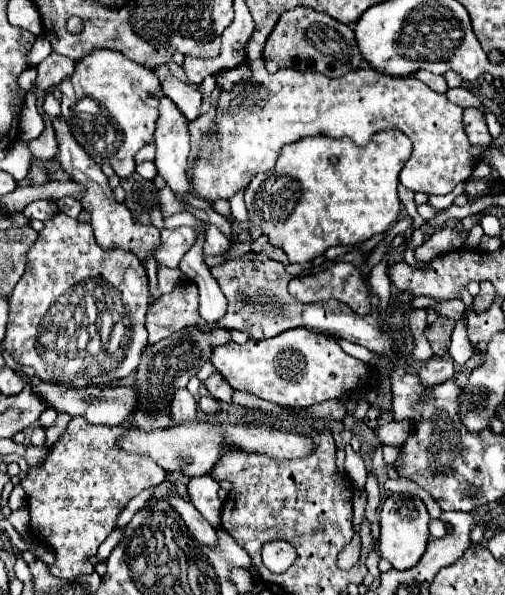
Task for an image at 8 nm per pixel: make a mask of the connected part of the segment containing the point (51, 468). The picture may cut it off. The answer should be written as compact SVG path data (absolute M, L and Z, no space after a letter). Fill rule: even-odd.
M71 419L47 459L31 467L21 481L29 497L31 535L55 551L57 561L49 571L61 579L73 579L93 571L89 557L97 553L97 547L115 529L119 511L143 489L155 487L167 477L153 459L117 451L117 435L121 435L125 427L129 427L129 423L107 427Z

